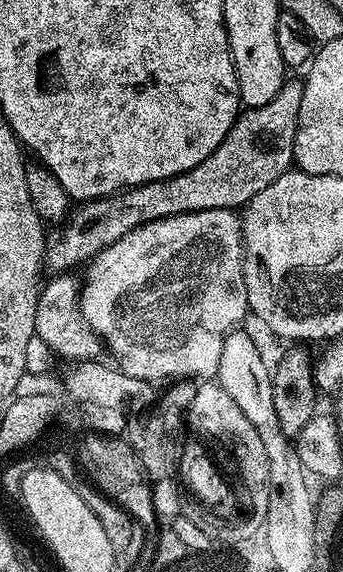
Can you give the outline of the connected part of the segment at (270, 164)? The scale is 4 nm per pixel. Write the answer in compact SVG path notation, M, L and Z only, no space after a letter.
M285 81L284 86L278 88L278 96L274 96L270 104L245 109L237 117L222 144L218 144L218 148L206 156L202 164L166 180L130 186L119 194L95 198L93 202L80 202L69 213L63 225L53 229L56 230L53 234L51 231L47 235L45 267L52 272L75 271L75 266L83 267L91 263L97 254L110 248L110 244L118 244L126 232L134 232L134 228L154 220L190 212L236 210L247 206L250 200L254 200L254 196L258 196L258 192L274 184L278 176L293 169L294 136L303 95L304 87L299 81Z

